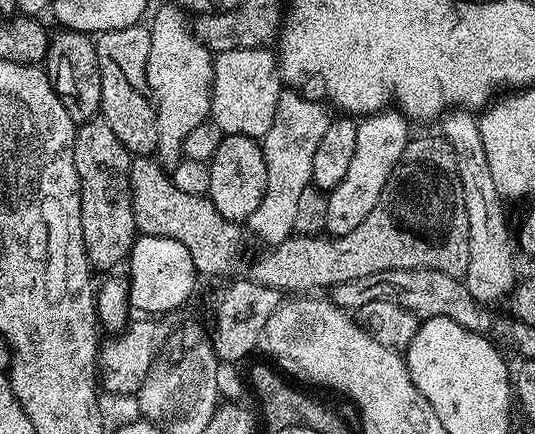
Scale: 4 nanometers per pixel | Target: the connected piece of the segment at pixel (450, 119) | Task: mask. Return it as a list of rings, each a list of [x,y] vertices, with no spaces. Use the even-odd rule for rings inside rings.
[[[452,109],[439,120],[439,134],[454,149],[456,176],[462,185],[462,197],[466,205],[466,221],[470,221],[470,265],[462,276],[470,297],[479,303],[493,305],[499,299],[507,300],[518,281],[516,263],[512,260],[514,233],[508,229],[504,216],[505,200],[501,199],[486,162],[486,148],[482,146],[482,133],[477,116],[468,109]]]

